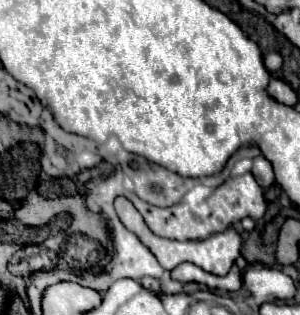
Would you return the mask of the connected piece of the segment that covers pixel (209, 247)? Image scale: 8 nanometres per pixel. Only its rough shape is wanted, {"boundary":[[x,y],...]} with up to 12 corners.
{"boundary":[[127,198],[115,200],[119,220],[165,270],[193,262],[223,276],[239,258],[235,228],[203,240],[155,236]]}

